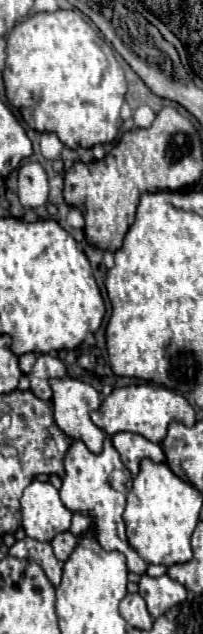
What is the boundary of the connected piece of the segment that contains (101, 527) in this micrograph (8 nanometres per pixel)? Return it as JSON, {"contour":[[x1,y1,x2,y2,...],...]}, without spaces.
{"contour":[[111,438,105,440,105,446,99,454,89,452,89,448,81,442,75,440,67,454,65,454,65,476,63,476,63,484,61,484,61,500,63,504,71,510,71,512,83,512,83,514,91,514,93,520,93,528,97,534,97,542,105,548,105,550,119,550,127,556,127,568,129,572,137,572,137,574,145,574,147,570,147,562,139,558,139,554,129,546,127,536,125,536,125,522,123,522,123,510,125,510,125,498,127,498,127,490,115,490,109,484,109,476,113,470,123,470,125,476,131,476,127,472,127,468,123,466,119,452,115,450,115,446,111,444]]}

